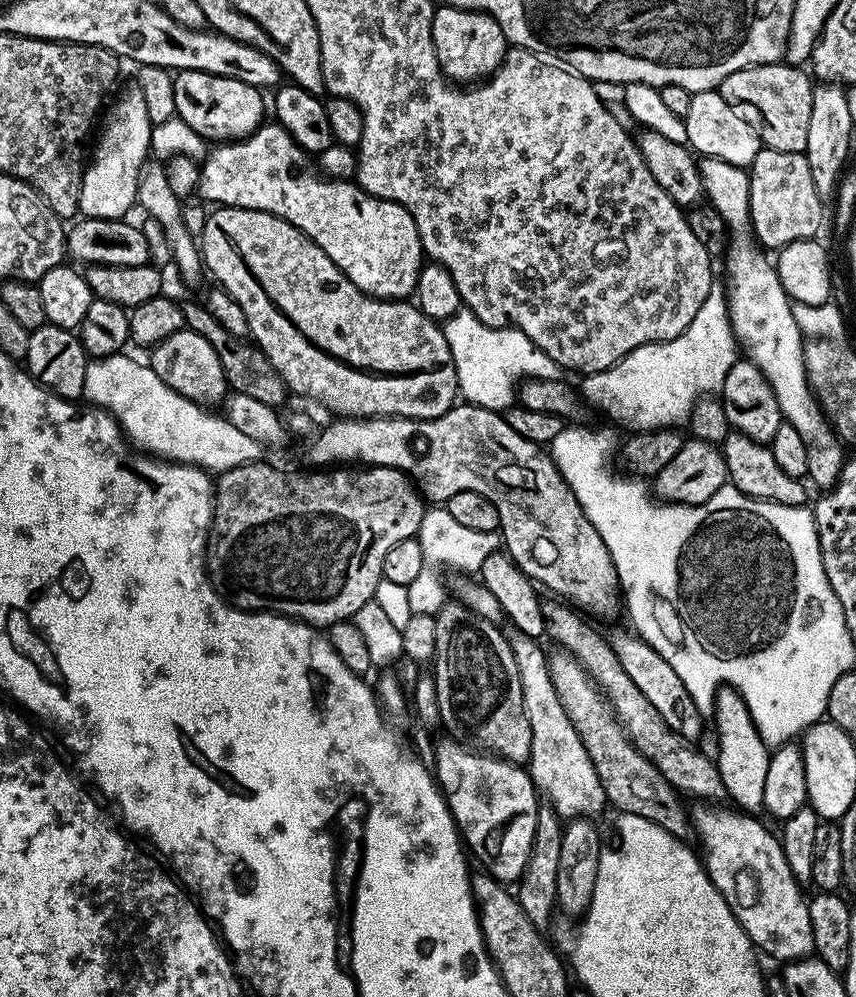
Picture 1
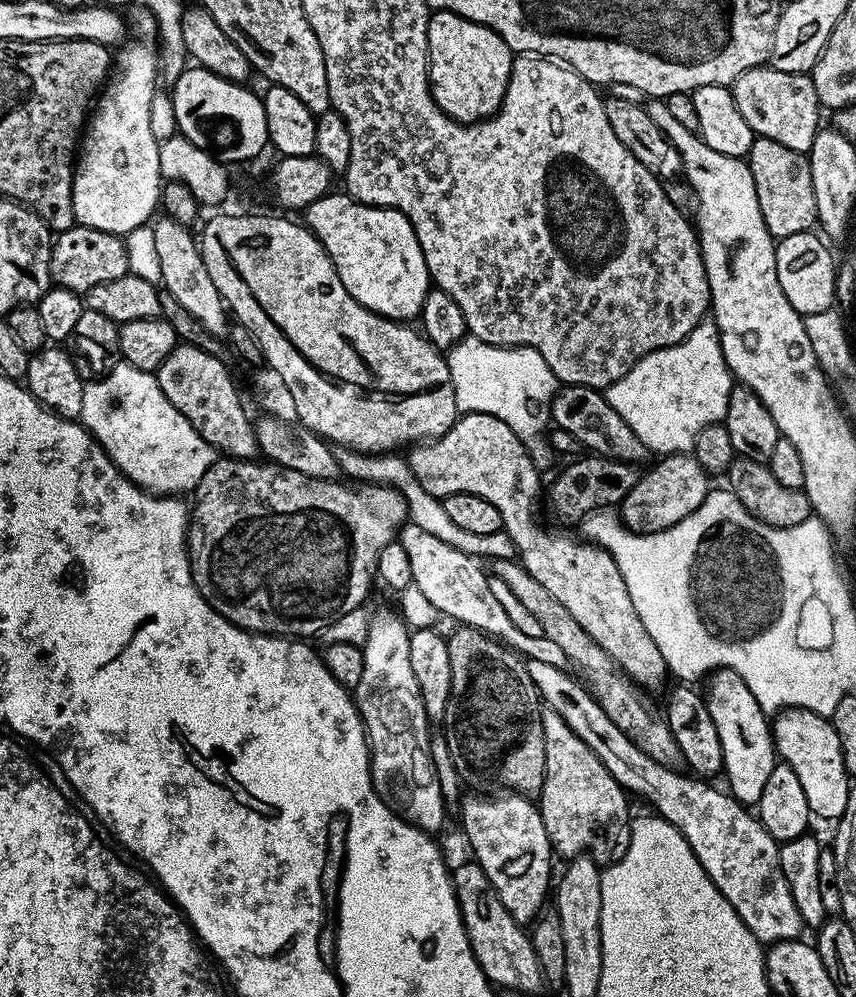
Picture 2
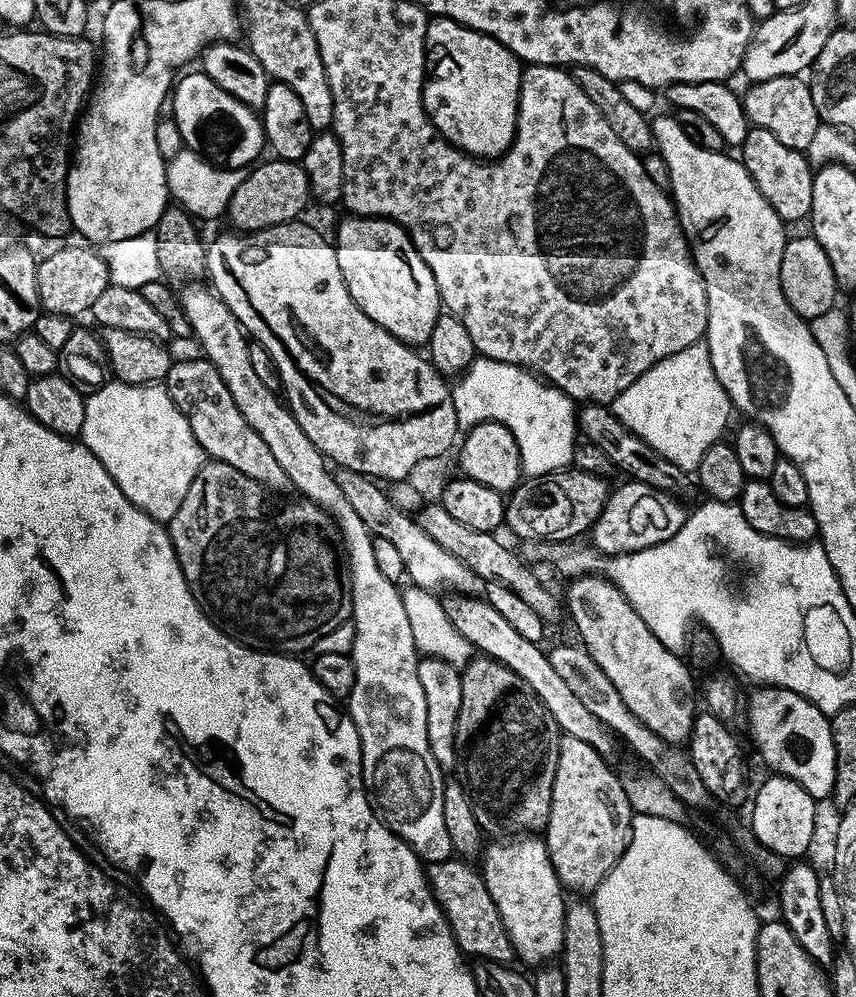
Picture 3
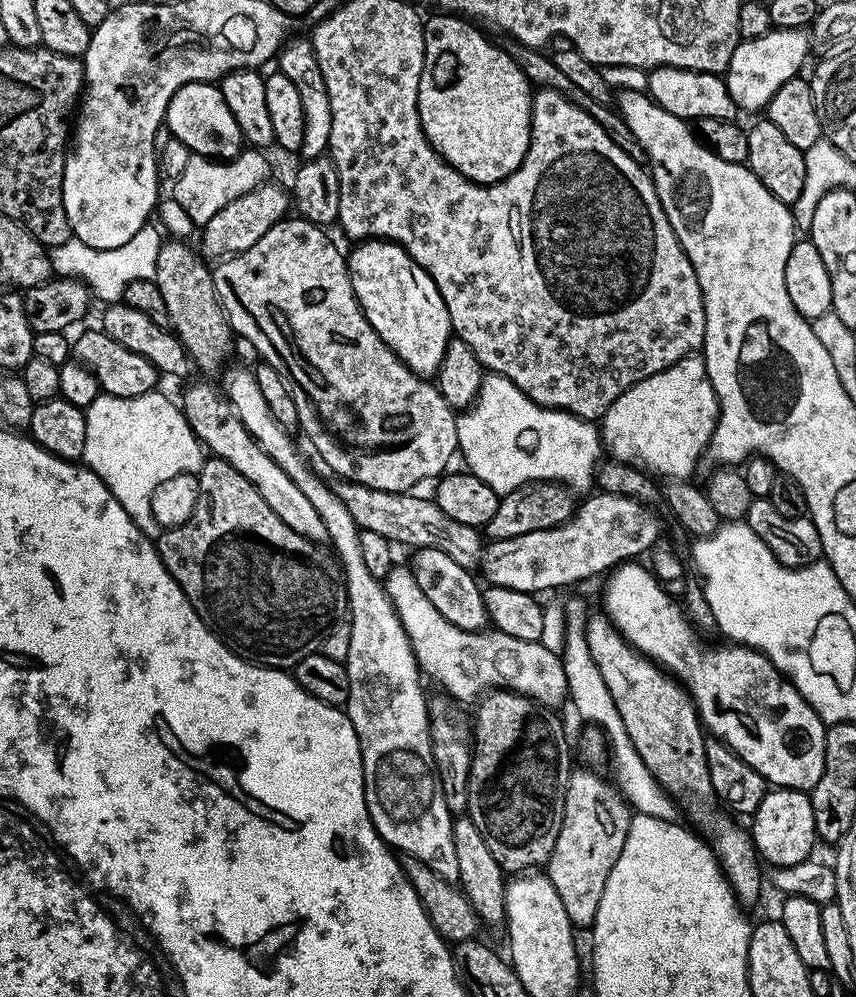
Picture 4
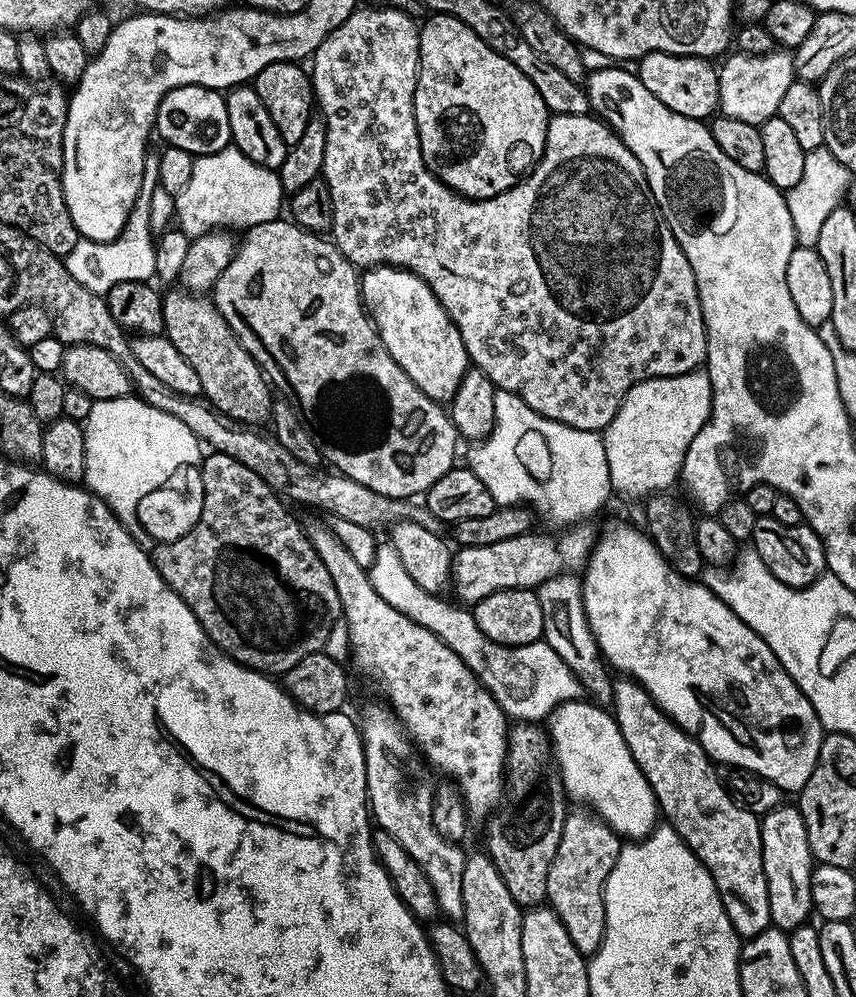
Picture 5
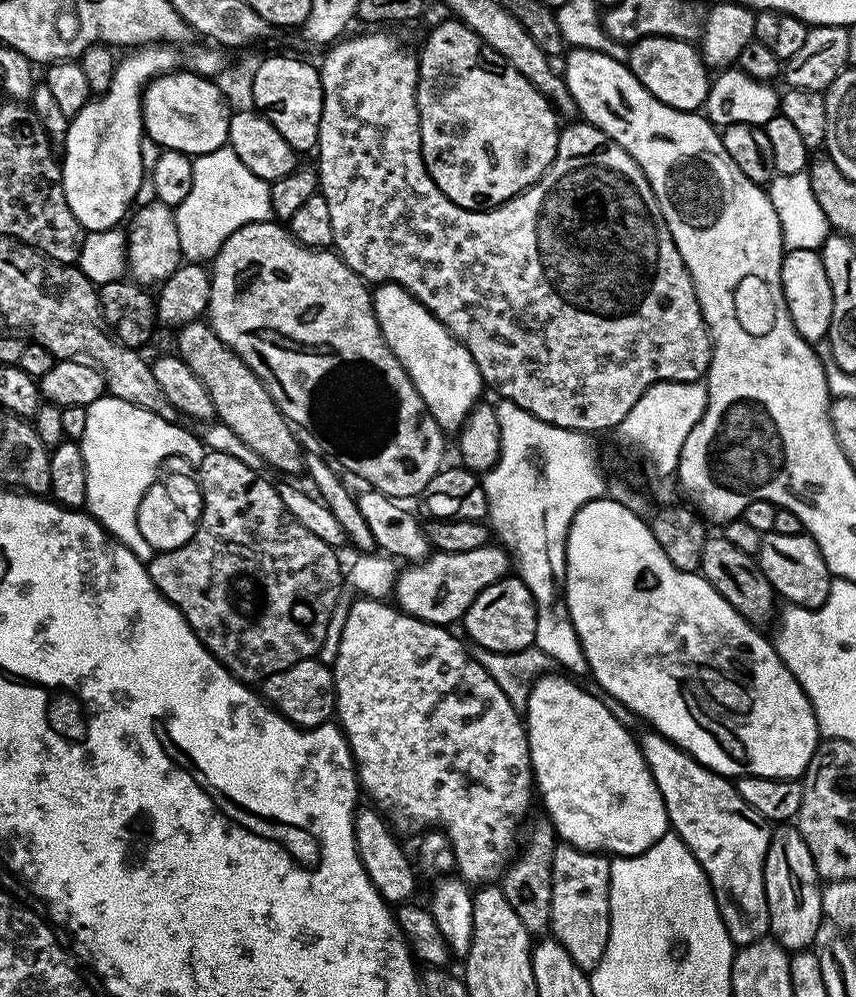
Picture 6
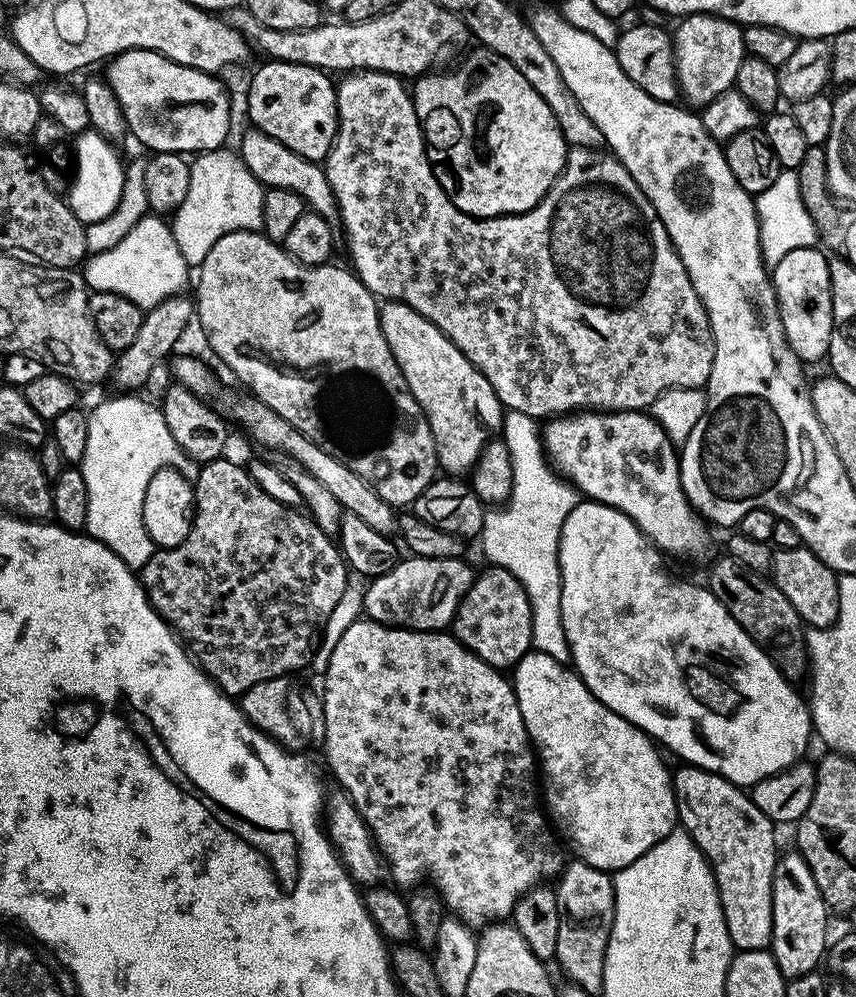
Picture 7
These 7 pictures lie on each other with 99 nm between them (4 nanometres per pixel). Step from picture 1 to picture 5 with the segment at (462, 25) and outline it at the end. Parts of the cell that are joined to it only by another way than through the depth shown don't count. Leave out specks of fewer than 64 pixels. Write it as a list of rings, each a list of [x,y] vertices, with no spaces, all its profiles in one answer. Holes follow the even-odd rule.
[[[432,14],[423,23],[419,25],[420,73],[416,75],[416,89],[414,90],[414,118],[418,126],[422,158],[428,169],[448,188],[453,188],[455,192],[468,197],[469,200],[489,200],[520,183],[542,158],[546,146],[546,130],[550,119],[549,110],[542,100],[542,95],[538,94],[538,90],[534,88],[533,82],[530,82],[529,78],[526,78],[526,75],[522,74],[522,71],[518,70],[513,62],[491,49],[466,22],[452,16]]]

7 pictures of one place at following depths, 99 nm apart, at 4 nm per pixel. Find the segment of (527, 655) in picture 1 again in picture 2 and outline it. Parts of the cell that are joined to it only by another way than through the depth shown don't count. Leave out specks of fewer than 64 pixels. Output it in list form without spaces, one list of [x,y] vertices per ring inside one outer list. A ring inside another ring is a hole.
[[[545,711],[542,730],[546,738],[546,774],[538,793],[538,807],[553,853],[563,858],[587,854],[601,866],[619,860],[626,854],[632,837],[629,797],[620,784],[614,782],[610,770],[602,766],[594,750],[590,750],[558,714]]]

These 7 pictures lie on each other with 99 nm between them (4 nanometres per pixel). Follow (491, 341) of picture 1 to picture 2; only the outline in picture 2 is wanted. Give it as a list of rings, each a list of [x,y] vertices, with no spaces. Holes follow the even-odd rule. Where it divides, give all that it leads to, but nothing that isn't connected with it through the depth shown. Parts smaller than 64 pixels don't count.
[[[469,334],[459,340],[456,347],[447,349],[446,359],[454,382],[457,413],[485,412],[506,422],[524,443],[537,468],[547,469],[548,459],[553,458],[554,452],[546,433],[550,428],[552,400],[558,391],[558,381],[554,370],[546,366],[546,358],[537,356],[533,348],[495,348]],[[500,376],[508,376],[508,400],[496,393]]]

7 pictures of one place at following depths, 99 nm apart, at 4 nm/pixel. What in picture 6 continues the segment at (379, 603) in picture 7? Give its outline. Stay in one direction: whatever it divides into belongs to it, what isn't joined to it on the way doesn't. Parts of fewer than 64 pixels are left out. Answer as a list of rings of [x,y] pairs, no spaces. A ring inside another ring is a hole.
[[[489,542],[485,548],[462,554],[433,551],[427,560],[409,563],[405,568],[408,569],[397,575],[394,589],[394,600],[401,613],[431,624],[452,626],[486,586],[509,575],[510,557],[503,547]]]

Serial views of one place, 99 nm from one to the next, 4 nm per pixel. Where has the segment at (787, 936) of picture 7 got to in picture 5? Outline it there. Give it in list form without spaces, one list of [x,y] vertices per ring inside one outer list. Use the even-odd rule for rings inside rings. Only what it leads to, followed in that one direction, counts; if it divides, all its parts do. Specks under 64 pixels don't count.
[[[781,806],[767,812],[760,822],[762,834],[762,862],[766,874],[766,886],[770,894],[771,927],[792,932],[798,926],[809,923],[814,909],[811,900],[811,874],[814,869],[812,851],[799,807]]]

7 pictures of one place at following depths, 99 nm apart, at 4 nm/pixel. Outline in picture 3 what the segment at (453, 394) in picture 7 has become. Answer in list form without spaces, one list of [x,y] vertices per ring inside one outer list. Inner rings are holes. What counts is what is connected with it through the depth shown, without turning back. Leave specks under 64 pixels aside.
[[[351,214],[345,215],[345,217],[345,220],[336,228],[334,247],[336,249],[336,257],[338,258],[338,270],[342,270],[342,278],[346,282],[346,290],[350,290],[350,298],[354,298],[354,302],[363,310],[366,318],[378,322],[378,326],[382,326],[382,330],[394,334],[394,338],[398,338],[403,344],[409,346],[427,345],[430,338],[430,330],[434,330],[434,322],[438,322],[438,318],[442,315],[438,286],[434,282],[434,274],[430,274],[430,266],[426,266],[426,262],[422,262],[422,254],[418,254],[418,250],[413,246],[412,239],[408,237],[407,232],[392,220],[385,220],[374,216],[354,216]]]

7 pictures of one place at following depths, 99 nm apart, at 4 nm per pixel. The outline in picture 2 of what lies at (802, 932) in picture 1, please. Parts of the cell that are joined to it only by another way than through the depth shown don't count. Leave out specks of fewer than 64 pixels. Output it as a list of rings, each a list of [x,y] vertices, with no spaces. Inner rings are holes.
[[[528,660],[527,665],[528,673],[540,694],[541,701],[547,705],[550,711],[558,714],[558,718],[562,718],[562,722],[566,722],[566,726],[570,726],[570,730],[574,730],[574,734],[578,734],[578,738],[582,738],[582,742],[586,742],[586,746],[590,746],[590,750],[594,750],[594,754],[602,762],[602,766],[606,766],[606,770],[610,770],[614,782],[618,782],[625,793],[649,800],[656,807],[653,808],[655,815],[678,829],[682,838],[686,838],[689,853],[694,857],[695,863],[696,860],[700,863],[697,864],[699,871],[710,877],[714,886],[718,886],[718,890],[724,895],[726,902],[730,902],[730,906],[734,906],[738,918],[742,918],[742,922],[750,930],[750,934],[754,934],[754,938],[764,946],[777,944],[779,940],[797,939],[801,935],[804,923],[798,914],[798,906],[794,906],[794,898],[790,895],[790,886],[786,886],[786,874],[782,874],[780,844],[760,825],[759,819],[753,813],[751,816],[748,813],[751,811],[725,791],[723,787],[721,787],[722,789],[715,788],[712,785],[715,783],[704,778],[697,778],[692,774],[683,776],[683,771],[662,766],[658,762],[654,762],[654,758],[650,758],[650,754],[638,750],[638,746],[634,746],[634,742],[630,742],[630,738],[626,738],[626,734],[622,734],[622,730],[618,730],[618,726],[614,726],[614,722],[610,722],[606,710],[602,710],[596,697],[571,671],[558,666],[543,665],[542,662],[534,660]]]

